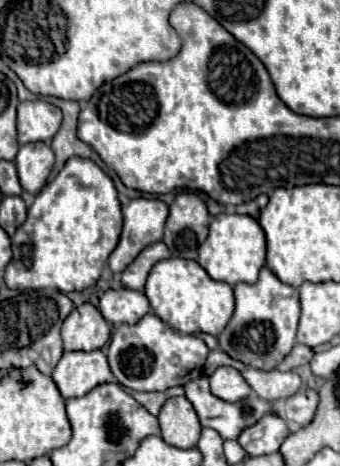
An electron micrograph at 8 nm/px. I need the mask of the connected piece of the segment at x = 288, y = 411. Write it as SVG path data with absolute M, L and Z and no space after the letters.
M315 390L297 392L285 400L283 414L289 422L295 422L297 426L307 426L307 424L311 424L313 416L315 416L317 404L319 404L319 396Z

